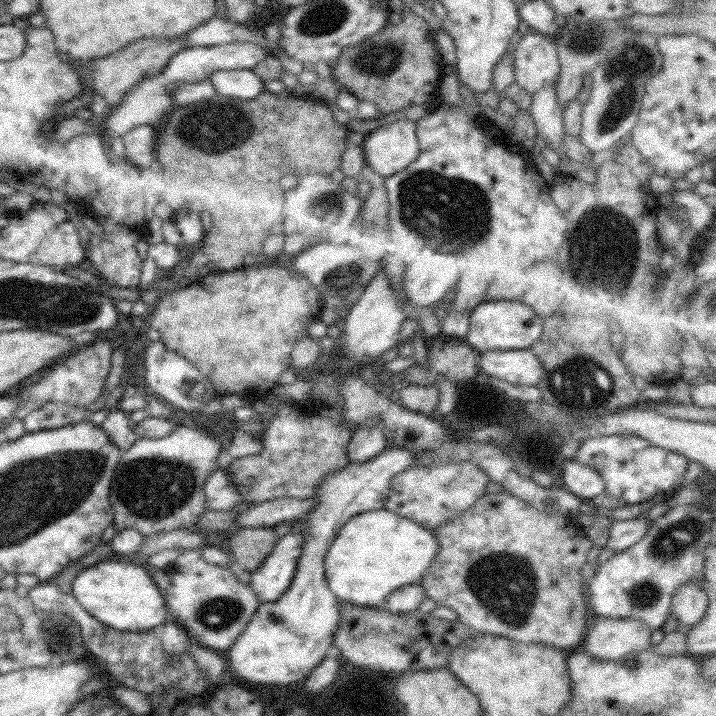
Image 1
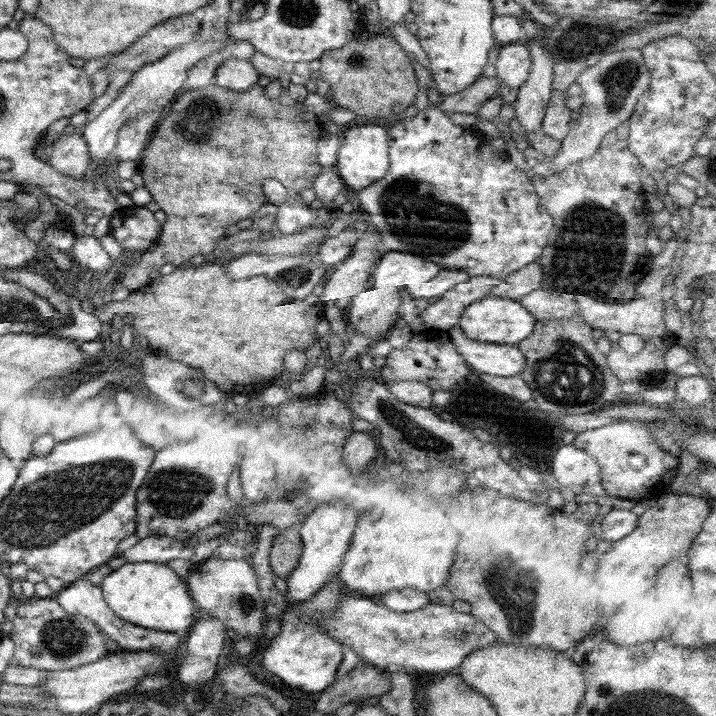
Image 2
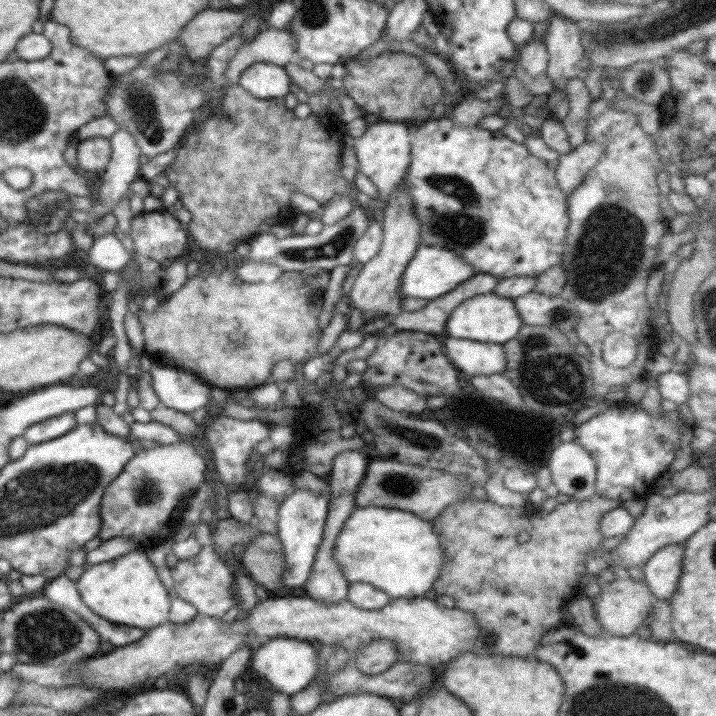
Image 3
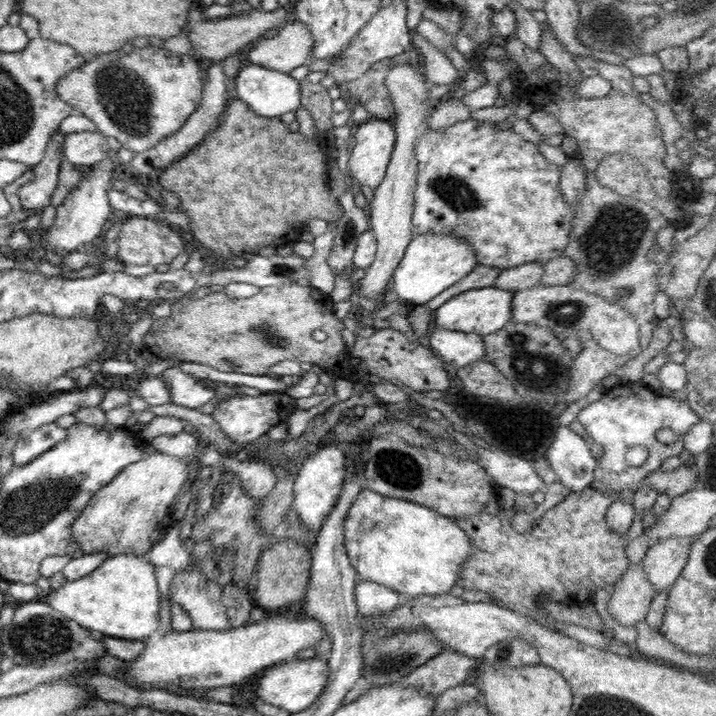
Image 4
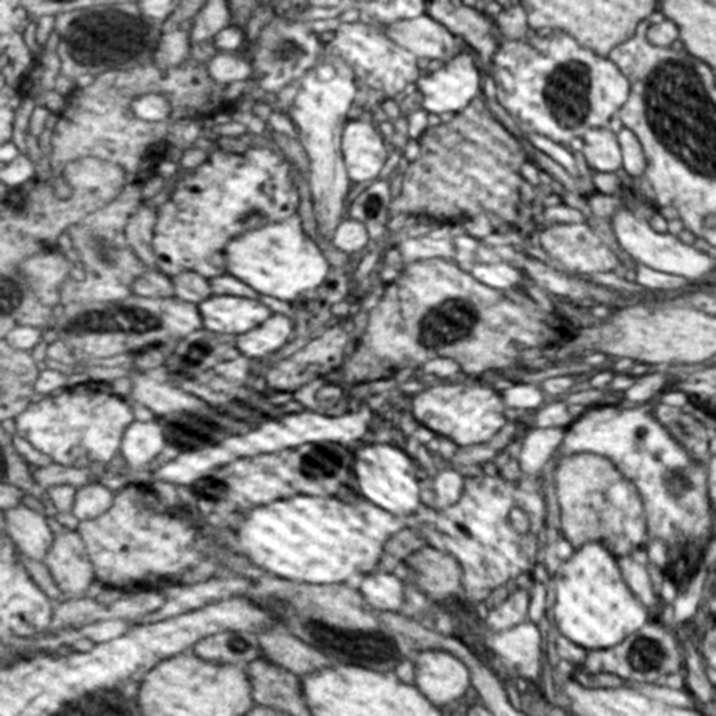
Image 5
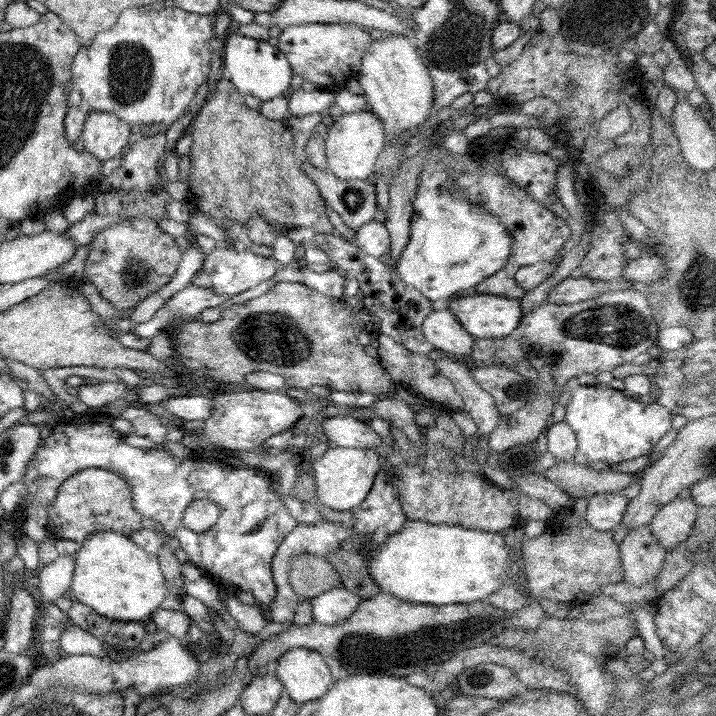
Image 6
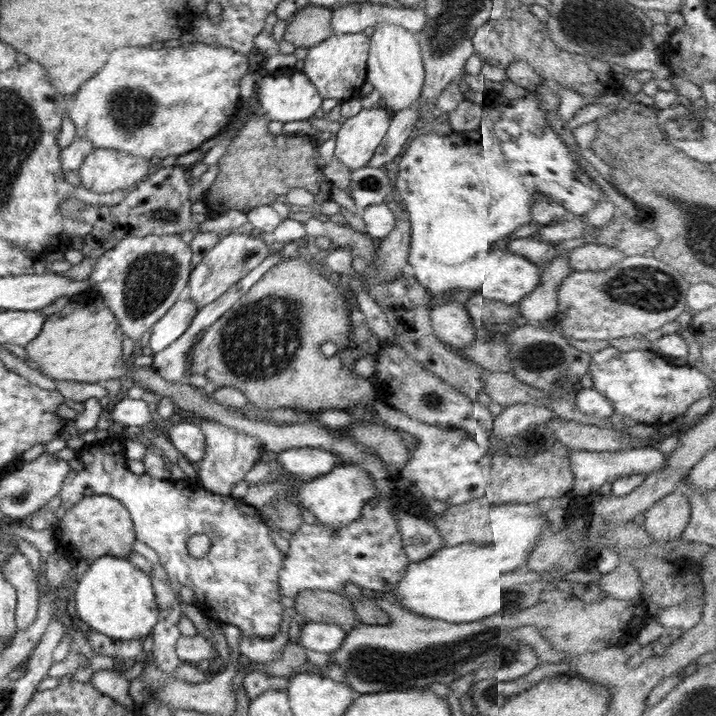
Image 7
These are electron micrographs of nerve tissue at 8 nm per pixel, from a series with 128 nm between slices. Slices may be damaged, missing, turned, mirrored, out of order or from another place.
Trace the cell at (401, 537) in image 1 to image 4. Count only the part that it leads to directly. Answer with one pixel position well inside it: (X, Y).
(416, 549)

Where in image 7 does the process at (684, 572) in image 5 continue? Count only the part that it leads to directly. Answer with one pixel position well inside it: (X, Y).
(236, 586)

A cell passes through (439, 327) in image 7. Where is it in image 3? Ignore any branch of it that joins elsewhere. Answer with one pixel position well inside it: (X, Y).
(473, 359)

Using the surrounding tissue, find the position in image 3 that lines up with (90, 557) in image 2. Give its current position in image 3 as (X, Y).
(64, 554)

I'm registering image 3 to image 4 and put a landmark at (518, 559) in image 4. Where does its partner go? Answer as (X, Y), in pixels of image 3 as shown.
(510, 560)

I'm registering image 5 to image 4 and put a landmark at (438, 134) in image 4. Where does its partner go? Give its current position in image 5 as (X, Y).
(288, 147)

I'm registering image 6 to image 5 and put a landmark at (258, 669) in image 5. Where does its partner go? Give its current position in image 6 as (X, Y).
(457, 701)

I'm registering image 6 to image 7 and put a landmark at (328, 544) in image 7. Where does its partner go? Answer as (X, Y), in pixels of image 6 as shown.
(344, 513)

